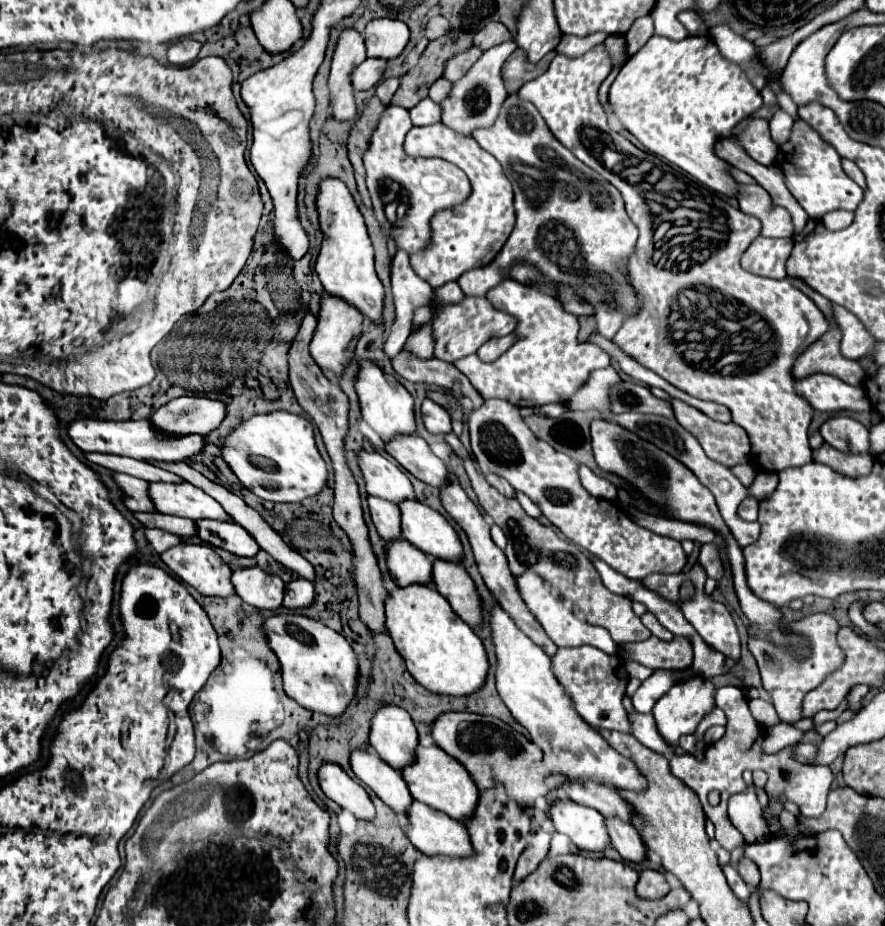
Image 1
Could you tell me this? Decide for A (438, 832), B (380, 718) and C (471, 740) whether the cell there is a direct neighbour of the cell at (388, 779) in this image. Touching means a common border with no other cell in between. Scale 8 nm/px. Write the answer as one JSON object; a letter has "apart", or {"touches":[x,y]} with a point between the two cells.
{"A":{"touches":[407,807]},"B":{"touches":[382,758]},"C":"apart"}

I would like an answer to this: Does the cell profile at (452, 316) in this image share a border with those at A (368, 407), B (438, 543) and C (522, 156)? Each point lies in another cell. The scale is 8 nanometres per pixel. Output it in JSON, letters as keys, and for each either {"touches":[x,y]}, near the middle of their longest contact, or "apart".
{"A":"apart","B":"apart","C":{"touches":[475,295]}}

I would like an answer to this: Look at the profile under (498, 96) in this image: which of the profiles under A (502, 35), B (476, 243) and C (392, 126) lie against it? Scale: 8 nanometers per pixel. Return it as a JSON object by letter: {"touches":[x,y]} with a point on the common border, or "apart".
{"A":{"touches":[497,45]},"B":{"touches":[447,125]},"C":"apart"}

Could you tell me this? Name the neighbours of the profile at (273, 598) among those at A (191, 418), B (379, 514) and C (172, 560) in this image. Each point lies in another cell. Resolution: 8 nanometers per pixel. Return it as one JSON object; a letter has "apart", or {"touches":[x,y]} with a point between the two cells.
{"A":"apart","B":"apart","C":{"touches":[231,583]}}

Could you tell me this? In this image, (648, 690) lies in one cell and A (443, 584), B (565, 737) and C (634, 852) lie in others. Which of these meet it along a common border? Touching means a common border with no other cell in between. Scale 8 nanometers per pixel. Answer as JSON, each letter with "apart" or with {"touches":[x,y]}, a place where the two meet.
{"A":"apart","B":"apart","C":"apart"}

